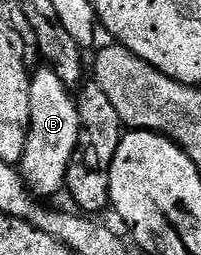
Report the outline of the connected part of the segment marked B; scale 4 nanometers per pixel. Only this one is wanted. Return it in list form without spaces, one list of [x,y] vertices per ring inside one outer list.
[[[41,66],[32,73],[29,82],[29,95],[31,105],[31,118],[29,119],[28,142],[19,165],[22,176],[30,189],[41,198],[51,196],[57,193],[65,185],[67,170],[70,166],[70,160],[74,156],[77,148],[78,136],[81,133],[81,119],[79,118],[76,99],[71,96],[70,87],[65,84],[58,76],[55,68],[51,66]]]

